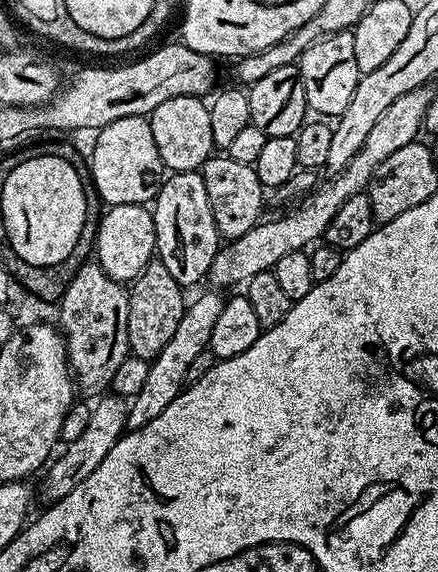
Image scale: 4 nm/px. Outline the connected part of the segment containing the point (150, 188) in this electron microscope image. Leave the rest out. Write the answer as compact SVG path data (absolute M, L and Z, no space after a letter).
M126 117L109 123L94 134L95 146L89 151L89 164L95 186L104 206L147 205L165 180L163 160L153 143L151 122L147 117Z

